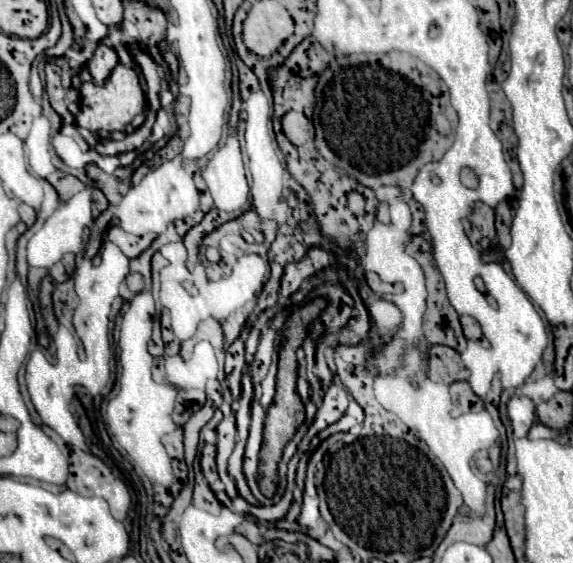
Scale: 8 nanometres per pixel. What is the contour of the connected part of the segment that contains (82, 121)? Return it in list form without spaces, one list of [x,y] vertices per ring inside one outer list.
[[[124,65],[114,67],[108,81],[98,87],[92,81],[82,83],[80,87],[80,111],[76,115],[76,125],[88,129],[90,133],[114,133],[124,131],[136,115],[140,115],[144,109],[144,91],[140,85],[140,77],[134,69],[128,69]]]

